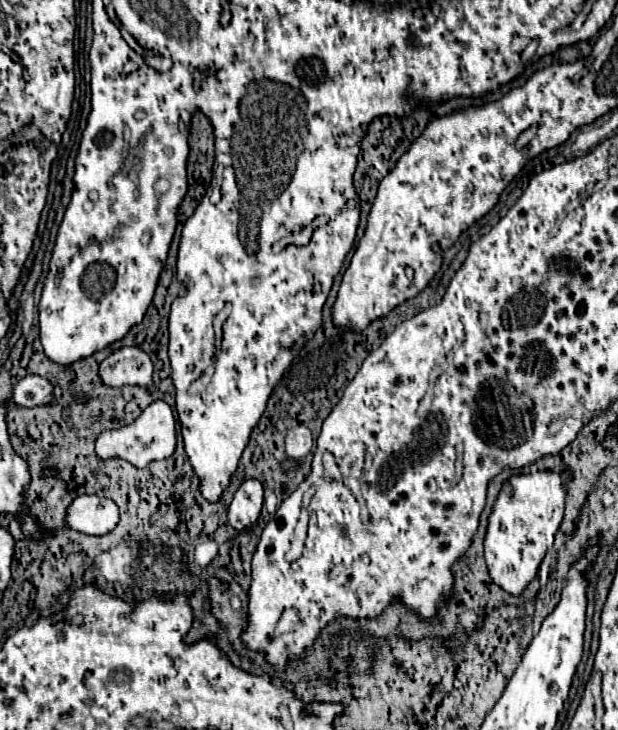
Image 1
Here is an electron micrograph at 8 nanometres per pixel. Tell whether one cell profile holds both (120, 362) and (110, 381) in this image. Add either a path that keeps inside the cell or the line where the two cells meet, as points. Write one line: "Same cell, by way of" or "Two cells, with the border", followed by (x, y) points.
Same cell, by way of (117, 372)

